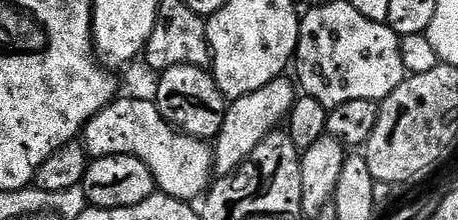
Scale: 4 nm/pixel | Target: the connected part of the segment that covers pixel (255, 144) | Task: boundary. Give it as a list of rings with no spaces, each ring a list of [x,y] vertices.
[[[282,77],[275,81],[267,81],[263,89],[255,89],[255,93],[247,93],[247,97],[232,100],[225,108],[223,129],[217,134],[213,147],[213,164],[218,176],[224,177],[233,174],[241,168],[259,149],[259,145],[268,135],[274,134],[277,127],[286,122],[289,110],[295,105],[299,97],[299,87],[292,78]]]

